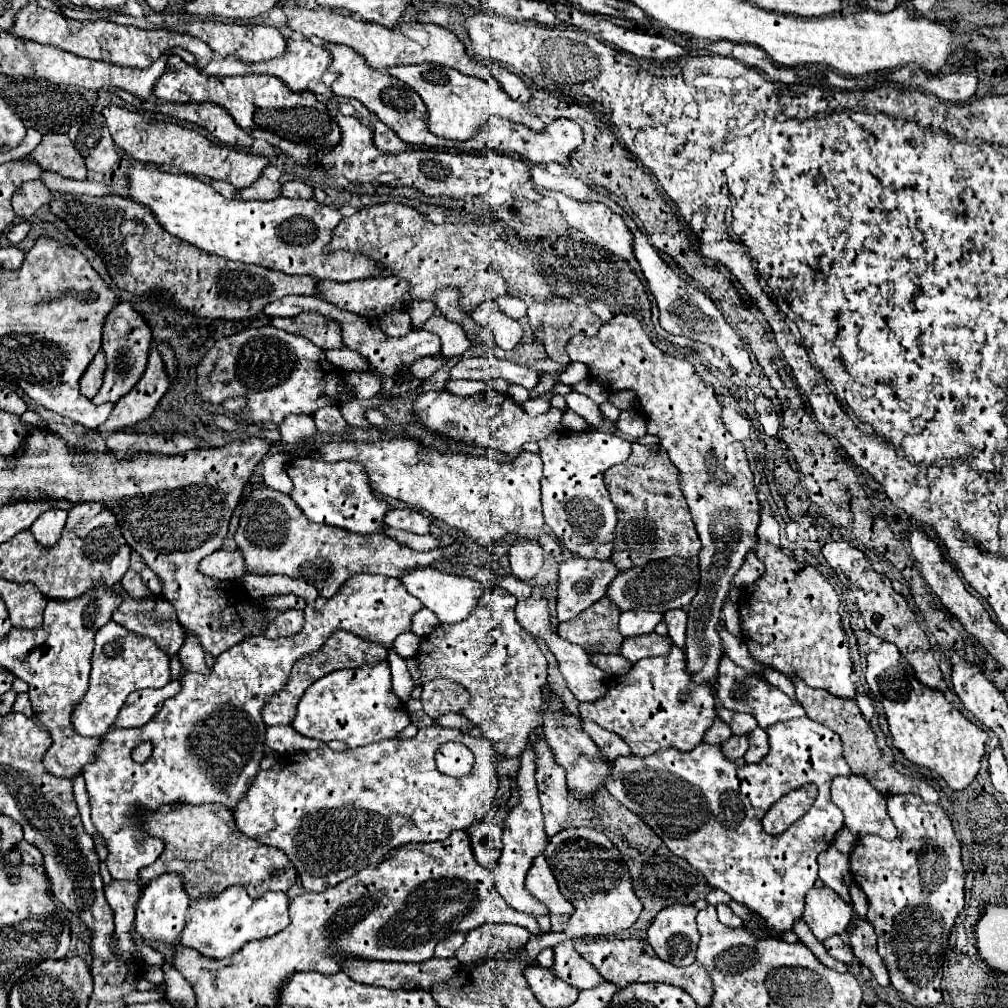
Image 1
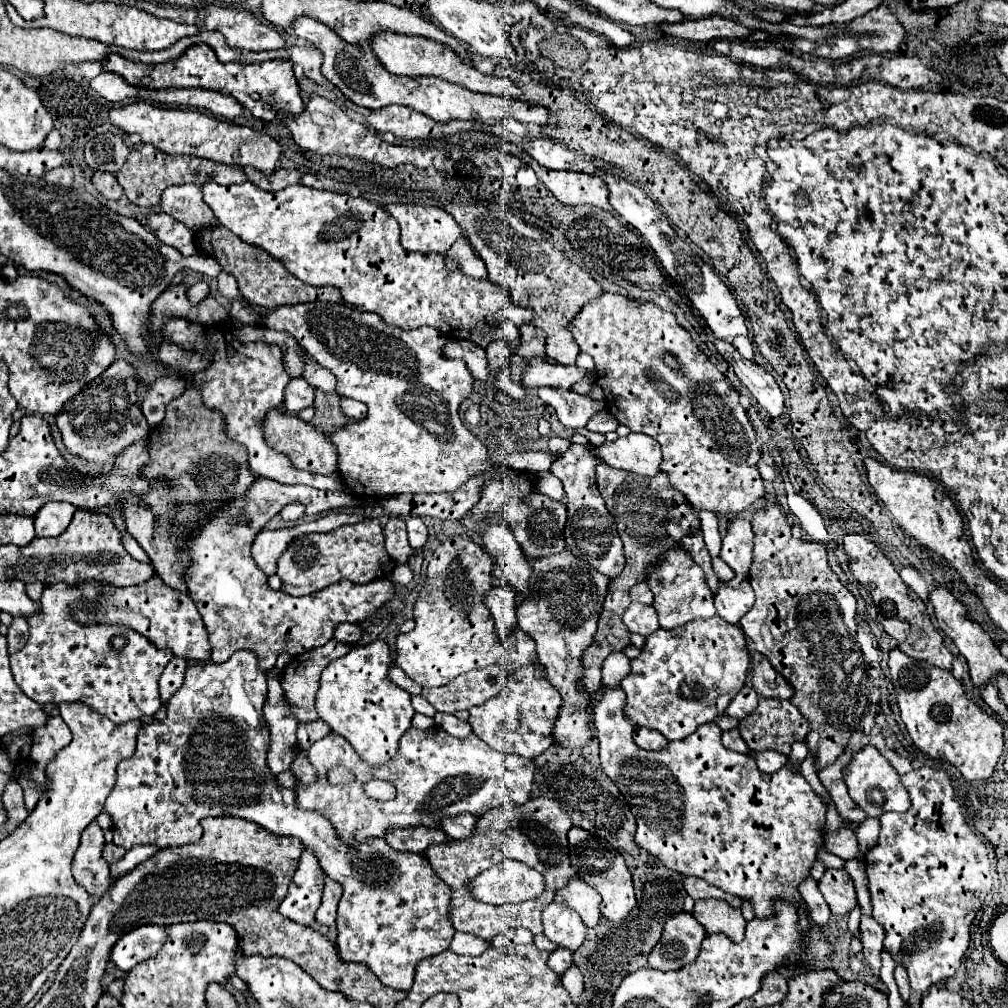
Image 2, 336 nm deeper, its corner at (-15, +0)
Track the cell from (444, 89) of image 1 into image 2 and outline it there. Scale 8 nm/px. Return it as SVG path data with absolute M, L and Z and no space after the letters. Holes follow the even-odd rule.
M379 31L369 39L369 45L377 59L385 65L387 71L395 75L409 75L409 77L419 77L419 75L433 75L447 79L451 83L465 85L467 89L475 93L493 93L493 95L503 95L503 97L519 97L521 89L515 87L509 79L501 79L497 75L483 75L475 67L463 63L455 51L445 47L439 41L433 39L421 39L421 37L405 37L403 33L395 31Z

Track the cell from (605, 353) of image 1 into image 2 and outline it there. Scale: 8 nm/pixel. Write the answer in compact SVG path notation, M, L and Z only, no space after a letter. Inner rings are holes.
M601 293L595 301L589 301L587 305L583 305L583 309L579 311L579 315L571 321L569 325L577 345L581 351L589 353L595 361L595 383L605 391L605 401L607 401L607 409L609 413L621 423L621 425L627 425L633 433L645 433L649 437L653 437L659 445L661 445L661 451L663 451L663 461L661 461L661 471L669 473L669 481L673 483L673 487L677 491L681 491L687 501L691 503L693 509L697 511L713 511L713 513L741 513L745 511L749 505L753 505L757 499L763 497L763 479L757 471L757 461L761 459L761 451L759 451L759 445L755 441L755 429L747 417L747 411L745 407L739 403L739 391L727 383L727 377L709 361L709 357L695 345L695 341L691 339L689 331L683 329L677 321L675 321L675 315L669 313L669 311L663 311L659 309L657 305L653 303L641 303L641 301L635 301L635 299L627 299L625 295L621 293Z

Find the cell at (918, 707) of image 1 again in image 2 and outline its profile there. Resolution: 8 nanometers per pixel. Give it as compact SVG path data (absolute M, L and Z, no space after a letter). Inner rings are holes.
M897 647L889 653L889 671L901 719L913 743L923 753L953 763L965 781L989 779L1003 753L1003 725L967 699L961 681L951 671L911 659Z

